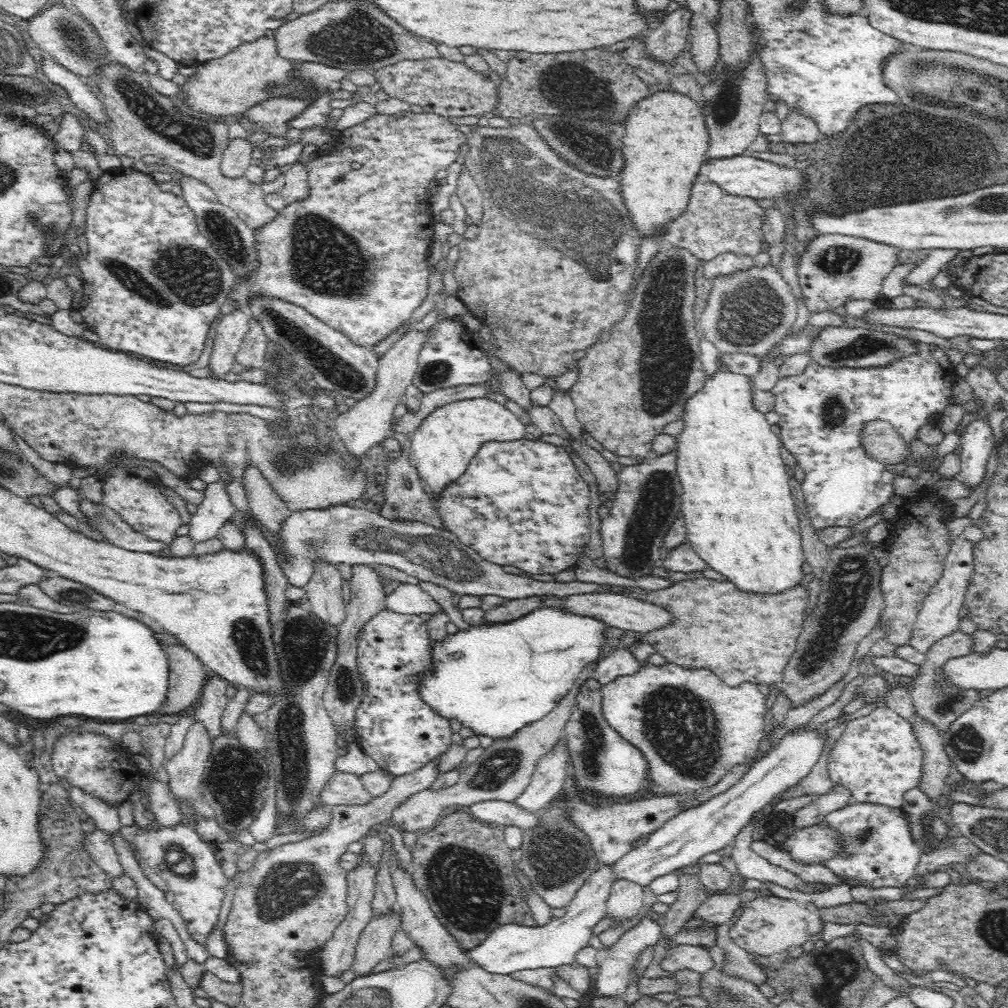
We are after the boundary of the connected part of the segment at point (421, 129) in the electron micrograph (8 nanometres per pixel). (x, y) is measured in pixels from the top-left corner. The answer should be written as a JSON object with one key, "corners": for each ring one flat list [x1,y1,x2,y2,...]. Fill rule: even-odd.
{"corners":[[410,110,406,111,406,118,404,122,400,124,394,124,392,130,386,130,382,128,386,122,384,118,386,114,376,113,372,117,364,120,366,126,350,126,346,129,348,132,348,145,345,146,345,153,334,152,332,156,318,156,308,161,305,165,306,170,306,187,308,187,308,194,298,198,298,200,292,200,290,204,282,206,277,210,276,218,264,225,261,229,255,231,256,248,258,258,258,268,251,274,252,282,250,284,238,284,230,294,230,297,235,299,234,305,243,308,244,300,246,300,246,290,253,290,253,294,256,292,267,292,272,296,289,300,302,308,305,308,310,314,313,314,316,318,323,320,326,324,329,324,332,328,339,330,342,334,348,336,354,343,371,348,385,338,392,332,392,328,402,320,402,318,410,318,412,312,424,302,424,298,427,296,427,288,429,285,429,274,426,274,426,262,424,262,426,246,424,243,425,237,428,236,428,231,414,230,413,228,424,228,428,224,428,201,429,192,432,191,432,185,434,184,435,173,438,170,446,169,448,165,456,161,457,153,461,145,466,143,466,136,460,132,458,126,454,125,450,119,446,117,435,115,434,113,420,112,413,113],[362,134,366,138,370,136,378,136,378,142,384,142,384,146,380,146,378,150,380,152,390,152,390,154,374,154,370,152,368,148,362,148,360,146,360,138]]}

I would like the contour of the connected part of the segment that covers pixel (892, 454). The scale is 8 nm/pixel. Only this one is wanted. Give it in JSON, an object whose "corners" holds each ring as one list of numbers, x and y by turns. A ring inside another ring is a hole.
{"corners":[[870,421,864,425,863,444,872,455,889,464,898,462,906,450,906,440,886,421]]}

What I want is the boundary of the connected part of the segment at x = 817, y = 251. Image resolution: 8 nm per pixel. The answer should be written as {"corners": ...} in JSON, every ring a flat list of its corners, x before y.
{"corners":[[830,232,818,234,807,242,797,264,798,284,804,304,809,310,844,305,849,300,871,299,881,294,883,278,897,264,898,248,887,242,878,242,863,236]]}

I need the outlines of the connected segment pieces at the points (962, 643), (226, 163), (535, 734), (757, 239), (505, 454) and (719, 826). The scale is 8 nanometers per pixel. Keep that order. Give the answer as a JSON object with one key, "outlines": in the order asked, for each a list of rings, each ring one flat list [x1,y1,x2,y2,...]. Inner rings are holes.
{"outlines":[[[962,631,950,632,946,636,940,636,938,640,934,640,928,650,926,650,926,659,922,664,916,665,916,670,914,674,906,676,906,682,904,686,906,688,906,693,910,696,910,705,912,705,912,712,910,716,906,718,910,724,913,726,913,722,916,719,920,719,936,730,946,730,946,726,966,708,974,706,977,702,977,698,980,696,979,690,977,688,960,688,957,684,954,684,951,680,948,680,944,676,942,666,946,658,950,656,958,656,958,654,968,654,970,649,968,649,968,635]],[[244,139,227,142,225,150,220,154,220,162,218,162,220,174,226,178,244,176,244,168,254,161,251,155,252,150,254,150,254,145]],[[594,660,584,662,580,672,574,678,574,686,564,696,556,698,558,702,552,706,552,710,548,710,548,714,542,714,544,718,522,726,520,730,516,730,508,738,490,736,490,744,482,746,480,743,480,746,469,752,460,767,456,782,450,782,450,784,433,783,425,790,418,790,414,794,410,794,404,802,400,802,398,806,394,806,390,810,390,820,387,821,387,824,395,828,398,826,399,830,420,832,422,826,434,824,447,806,472,804,478,800,512,800,520,792,520,788,526,784,528,772,532,771,538,758,541,758,542,754,550,752,554,748,556,740,562,738,562,724,568,718,568,712,572,708,578,685,585,679,590,679,592,672,594,672]],[[713,180,694,181,684,212,664,228,665,245,684,249,699,260,710,260,711,256,720,253,754,258,764,250,763,224,768,210,762,208,756,198,732,194]],[[514,438,514,440,487,442,476,450,476,454,468,460,468,464,464,466,464,470,460,474,460,477,450,480,449,484,439,494,440,500,434,502,434,509,439,513,444,525,446,525,445,529,453,532,462,543,470,546,476,553,479,553,480,557,486,558,497,565,516,566,516,568,530,574,554,575,574,567,579,559,584,556,584,548,587,547,588,534,590,532,588,509,591,501,589,487,581,478,574,463,572,463,572,459,570,459,564,449,540,439]],[[796,730,787,733,781,739,777,740,776,745,764,751,762,756,758,756,752,760,752,766,748,768,748,771,736,784,732,784,725,792,720,792,720,794,716,794,716,796,712,796,712,798,708,798,708,800,702,800,700,804,696,804,696,806,692,806,692,808,686,808,686,810,680,810,678,814,674,814,674,816,662,820,660,826,656,826,652,832,648,832,648,836,644,834,646,838,640,840,640,844,636,844,634,847,630,846,630,848,614,862,611,866,611,870,613,870,617,876,628,878,643,886,659,875,670,873,676,868,687,867,699,857,710,852,715,852,717,849,722,849,725,845,730,844,730,840,734,838,736,830,738,830,744,822,750,822,752,816,769,804,776,793,784,789,787,785,796,783,810,771,811,767,819,758,821,743,821,736,815,734,813,731]]]}

